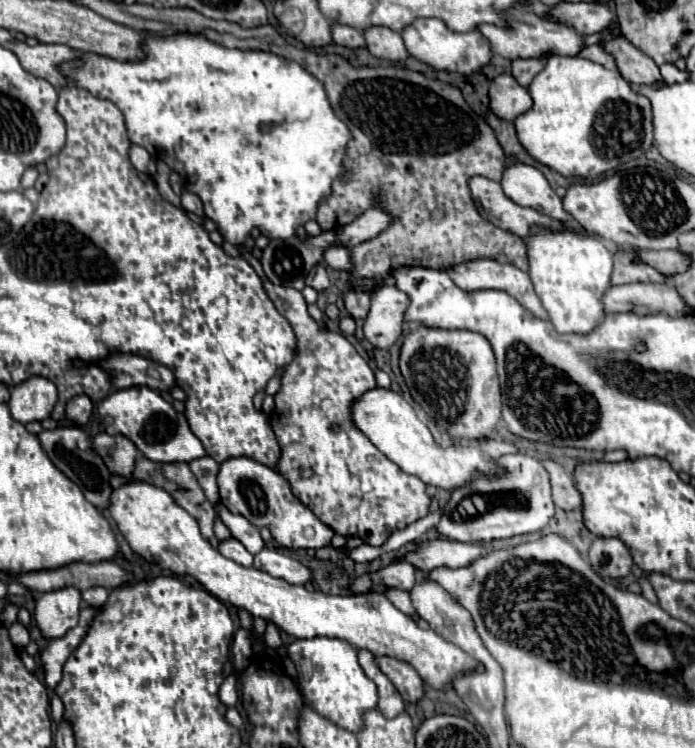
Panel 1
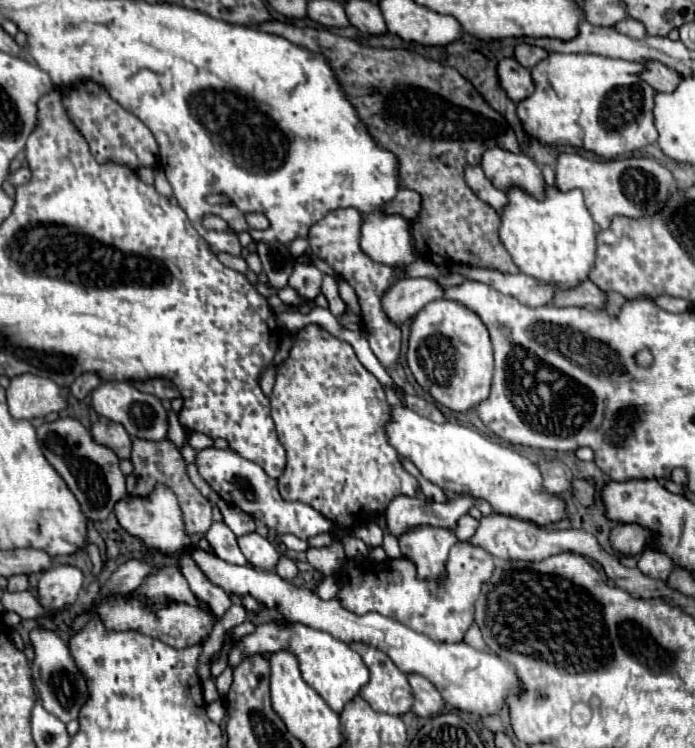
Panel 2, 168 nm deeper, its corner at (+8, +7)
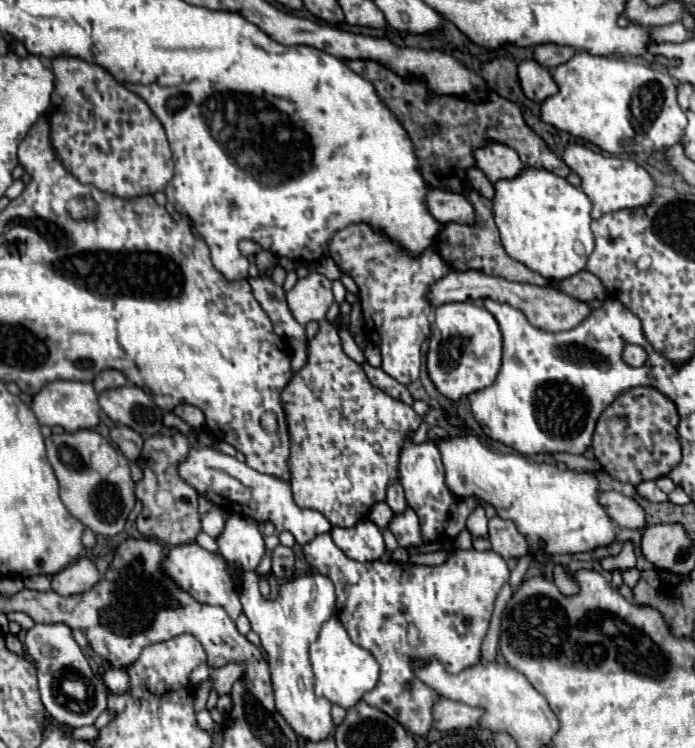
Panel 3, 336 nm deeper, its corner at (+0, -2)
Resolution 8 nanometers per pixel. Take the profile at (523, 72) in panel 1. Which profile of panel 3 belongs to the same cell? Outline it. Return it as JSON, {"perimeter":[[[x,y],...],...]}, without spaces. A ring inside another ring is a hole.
{"perimeter":[[[542,44],[542,46],[536,46],[536,48],[534,48],[534,60],[536,60],[542,68],[550,70],[550,68],[556,68],[556,66],[568,62],[568,60],[574,56],[574,52],[576,52],[576,50],[570,48],[570,46]]]}

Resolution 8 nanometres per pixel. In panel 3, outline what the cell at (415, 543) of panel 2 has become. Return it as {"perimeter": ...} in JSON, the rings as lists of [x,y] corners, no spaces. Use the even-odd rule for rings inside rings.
{"perimeter":[[[408,508],[404,514],[398,514],[390,522],[390,532],[394,534],[398,546],[402,548],[418,548],[428,544],[430,540],[424,540],[418,516],[412,508]]]}

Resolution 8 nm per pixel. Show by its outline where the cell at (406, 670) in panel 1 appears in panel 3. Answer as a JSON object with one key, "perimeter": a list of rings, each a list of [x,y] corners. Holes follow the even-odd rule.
{"perimeter":[[[440,698],[432,706],[434,728],[448,732],[448,730],[462,730],[462,728],[478,728],[478,718],[482,716],[480,708],[472,708],[464,702]]]}

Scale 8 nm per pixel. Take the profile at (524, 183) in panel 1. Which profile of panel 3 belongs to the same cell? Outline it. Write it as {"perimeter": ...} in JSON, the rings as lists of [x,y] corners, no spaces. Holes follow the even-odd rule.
{"perimeter":[[[488,144],[474,152],[476,166],[486,174],[486,178],[496,184],[500,180],[512,180],[526,170],[520,156],[512,148],[502,148],[502,144]]]}

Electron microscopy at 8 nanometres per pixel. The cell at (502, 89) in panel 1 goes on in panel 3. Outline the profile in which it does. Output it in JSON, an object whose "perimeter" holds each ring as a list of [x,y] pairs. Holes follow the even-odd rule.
{"perimeter":[[[534,60],[520,62],[518,78],[520,78],[520,86],[522,86],[524,96],[532,102],[542,102],[548,96],[558,92],[558,86],[552,80],[552,74],[546,68],[542,68],[540,64],[536,64]]]}

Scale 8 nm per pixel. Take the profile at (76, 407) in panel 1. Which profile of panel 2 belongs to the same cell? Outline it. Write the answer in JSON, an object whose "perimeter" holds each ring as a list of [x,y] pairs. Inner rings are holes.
{"perimeter":[[[82,373],[74,383],[72,383],[72,395],[76,397],[76,399],[82,399],[82,397],[86,397],[92,389],[96,389],[98,385],[102,383],[102,379],[98,377],[98,373]]]}

